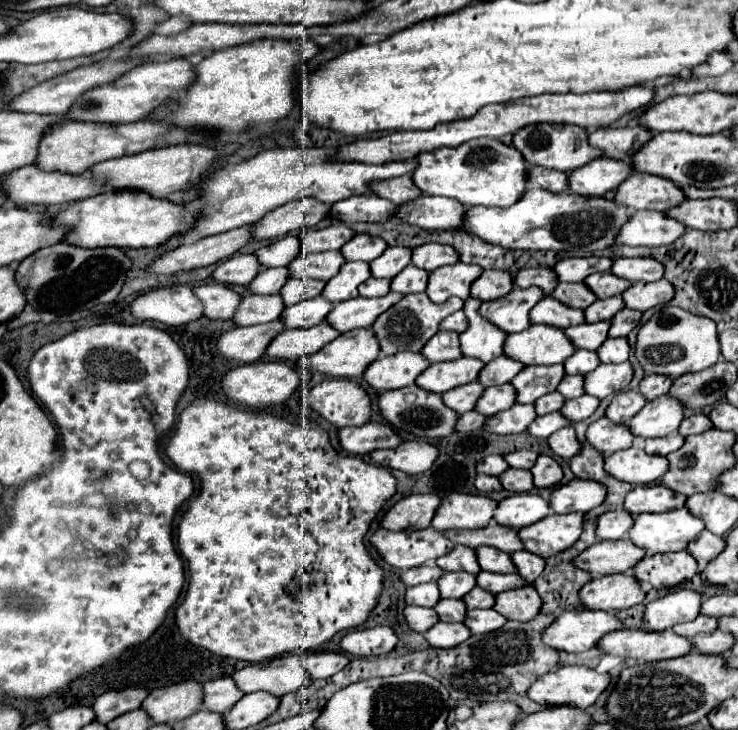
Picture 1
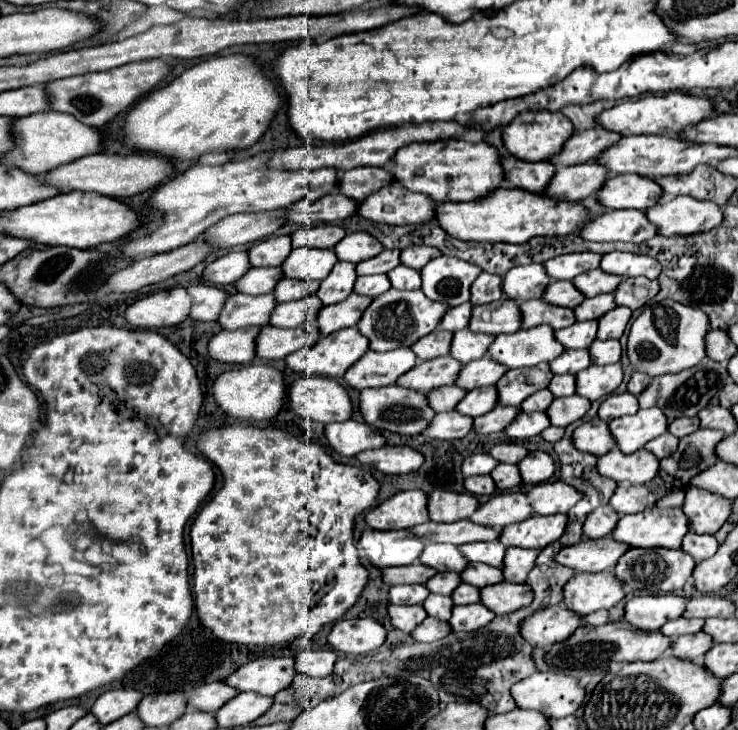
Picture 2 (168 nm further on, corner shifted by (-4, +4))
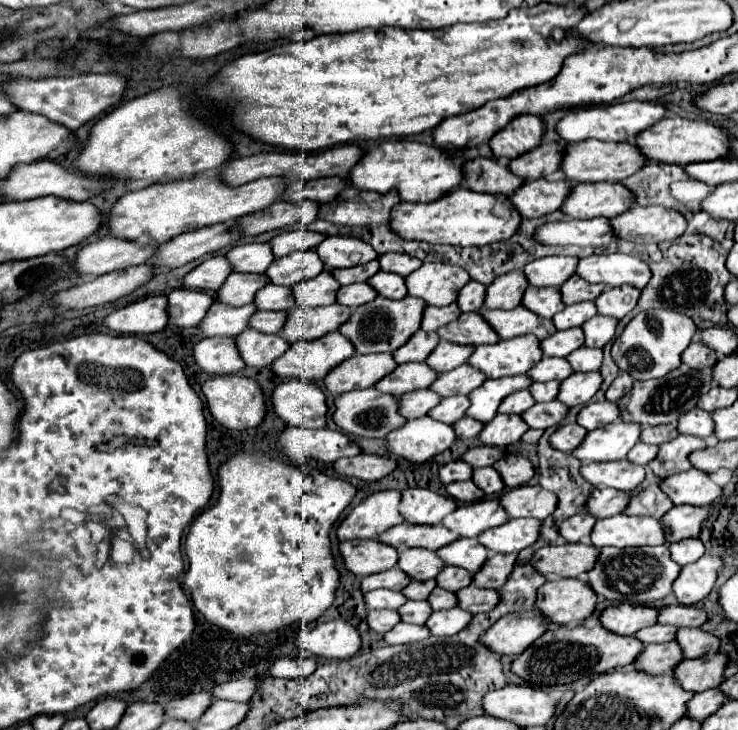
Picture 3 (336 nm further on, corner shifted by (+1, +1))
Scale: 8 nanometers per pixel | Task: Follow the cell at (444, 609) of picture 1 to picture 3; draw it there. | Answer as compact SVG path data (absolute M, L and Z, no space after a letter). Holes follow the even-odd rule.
M408 601L398 611L400 611L402 621L424 625L428 621L428 617L432 615L432 605L428 601Z

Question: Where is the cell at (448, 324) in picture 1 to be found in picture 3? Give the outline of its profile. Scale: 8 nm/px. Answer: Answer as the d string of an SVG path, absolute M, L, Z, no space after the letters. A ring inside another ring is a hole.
M456 303L448 307L426 307L424 319L422 319L422 329L424 331L438 331L440 327L456 321L462 315L460 307Z

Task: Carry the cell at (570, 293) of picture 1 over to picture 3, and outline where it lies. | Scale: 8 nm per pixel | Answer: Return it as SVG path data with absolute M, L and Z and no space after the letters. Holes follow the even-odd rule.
M528 287L522 305L540 317L554 317L564 309L558 287Z

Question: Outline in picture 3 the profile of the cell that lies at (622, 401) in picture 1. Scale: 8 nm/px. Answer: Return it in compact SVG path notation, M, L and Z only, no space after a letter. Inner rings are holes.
M602 401L602 403L590 403L586 405L578 415L578 425L592 431L600 425L614 423L620 419L620 407L616 401Z

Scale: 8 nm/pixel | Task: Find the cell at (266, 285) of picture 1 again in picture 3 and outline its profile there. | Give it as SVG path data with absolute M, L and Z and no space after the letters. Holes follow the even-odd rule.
M230 273L224 285L218 289L218 301L228 303L232 307L242 307L254 301L254 295L268 283L270 279L262 275L250 273Z

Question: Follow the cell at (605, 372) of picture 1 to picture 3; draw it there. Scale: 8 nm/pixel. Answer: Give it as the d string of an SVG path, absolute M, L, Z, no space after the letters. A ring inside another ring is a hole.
M572 373L568 379L562 381L558 399L568 407L584 405L596 395L600 385L602 385L600 373Z

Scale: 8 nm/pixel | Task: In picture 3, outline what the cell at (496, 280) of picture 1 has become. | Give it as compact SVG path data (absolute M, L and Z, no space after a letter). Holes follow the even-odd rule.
M470 281L460 289L456 303L462 311L480 311L480 307L484 307L484 299L486 299L486 285Z

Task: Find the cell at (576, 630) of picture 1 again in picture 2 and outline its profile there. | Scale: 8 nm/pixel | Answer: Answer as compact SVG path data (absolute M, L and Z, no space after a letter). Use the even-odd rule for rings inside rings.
M555 604L527 616L521 622L521 636L529 640L533 648L549 648L549 644L569 638L579 626L581 618L577 614Z

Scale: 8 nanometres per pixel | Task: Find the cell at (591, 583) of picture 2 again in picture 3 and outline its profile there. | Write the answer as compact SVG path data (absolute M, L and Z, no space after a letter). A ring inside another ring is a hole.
M556 579L540 587L536 607L552 621L568 625L584 621L596 611L598 595L580 579Z

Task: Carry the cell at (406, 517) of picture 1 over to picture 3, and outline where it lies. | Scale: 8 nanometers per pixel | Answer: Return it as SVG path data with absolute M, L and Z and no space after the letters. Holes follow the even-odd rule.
M378 491L352 509L340 523L338 539L376 539L380 533L404 523L400 513L400 491Z

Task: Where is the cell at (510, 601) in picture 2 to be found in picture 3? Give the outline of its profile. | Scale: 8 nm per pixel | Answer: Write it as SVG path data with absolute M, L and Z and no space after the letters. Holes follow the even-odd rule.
M468 585L456 593L460 597L460 607L470 611L472 615L476 613L488 613L496 603L500 603L500 593L496 589L478 589L474 585Z

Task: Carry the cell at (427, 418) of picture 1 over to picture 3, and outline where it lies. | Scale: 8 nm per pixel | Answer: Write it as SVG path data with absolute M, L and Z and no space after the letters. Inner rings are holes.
M356 389L348 391L344 395L338 395L336 401L336 411L334 411L334 421L338 427L342 427L344 433L358 435L358 437L386 437L390 431L406 425L406 419L400 415L398 407L398 397L376 391L372 389Z

